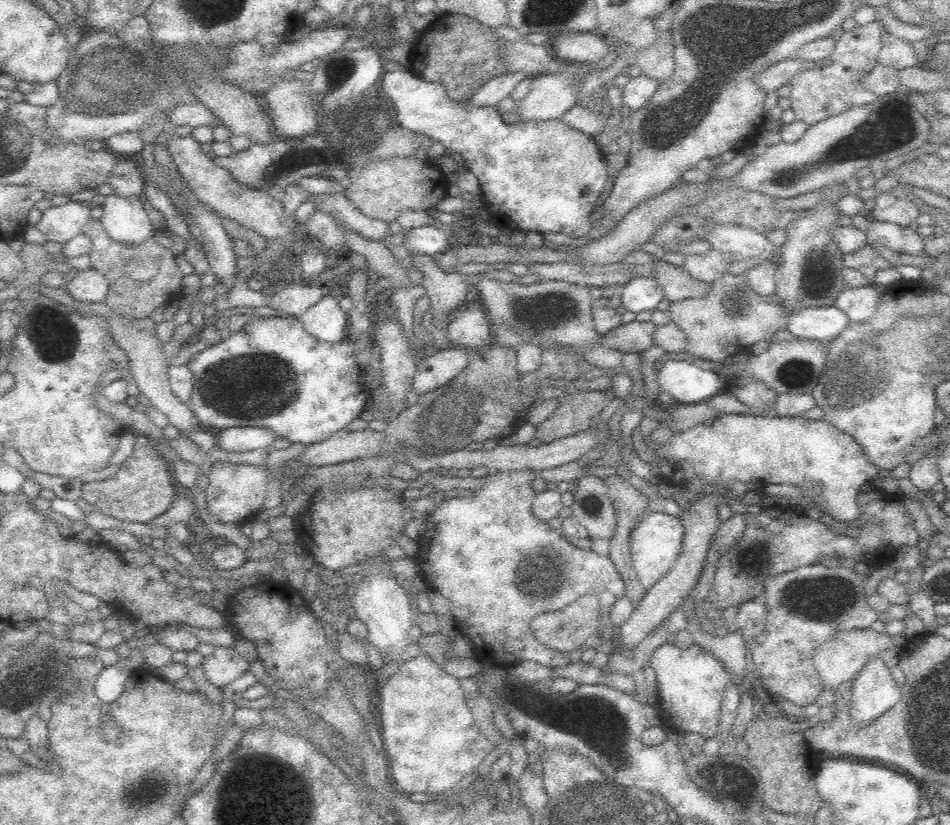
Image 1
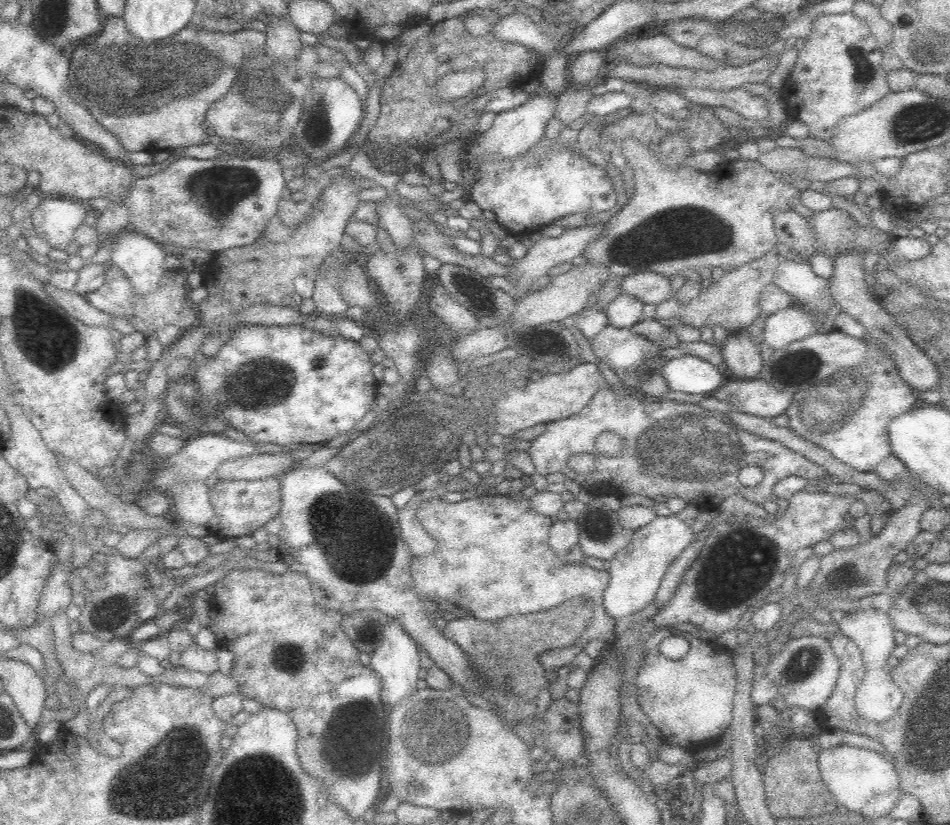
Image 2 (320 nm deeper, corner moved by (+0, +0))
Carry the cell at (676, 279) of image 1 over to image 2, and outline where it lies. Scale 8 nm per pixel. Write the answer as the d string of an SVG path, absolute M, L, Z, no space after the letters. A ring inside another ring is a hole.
M654 271L635 272L622 277L620 293L632 296L644 304L660 304L671 298L668 277Z

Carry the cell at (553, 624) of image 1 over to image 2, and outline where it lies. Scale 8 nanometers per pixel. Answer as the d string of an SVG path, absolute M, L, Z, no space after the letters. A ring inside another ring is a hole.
M574 597L549 610L508 616L499 622L482 621L472 616L449 618L442 634L468 655L472 669L480 679L480 687L490 691L489 700L510 693L516 699L524 697L535 703L539 690L552 684L536 658L545 655L547 650L572 646L578 639L586 637L593 611L588 597Z

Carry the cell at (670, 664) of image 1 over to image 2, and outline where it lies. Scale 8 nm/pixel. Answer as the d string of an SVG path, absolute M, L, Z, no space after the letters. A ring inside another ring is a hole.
M666 627L659 628L644 640L642 654L643 662L636 676L636 700L649 722L660 730L663 742L678 740L680 743L696 744L722 735L731 725L737 674L728 650L718 647L710 638L697 636L697 632L690 628ZM670 635L680 635L688 639L690 648L684 658L672 660L661 653L660 642Z

